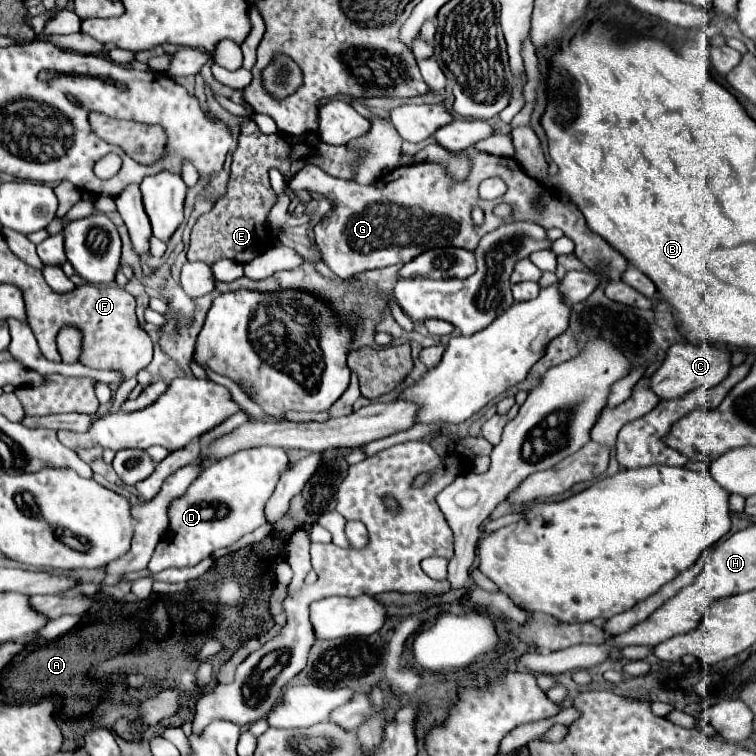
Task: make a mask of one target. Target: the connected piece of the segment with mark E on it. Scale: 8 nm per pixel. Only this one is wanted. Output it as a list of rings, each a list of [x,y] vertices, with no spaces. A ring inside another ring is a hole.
[[[250,120],[242,126],[242,132],[244,134],[232,156],[232,174],[228,182],[228,192],[216,200],[210,212],[202,214],[196,220],[192,228],[188,260],[200,260],[212,266],[220,258],[230,258],[240,264],[246,264],[268,248],[270,240],[268,240],[268,230],[264,226],[264,220],[272,204],[276,202],[276,194],[268,178],[270,168],[278,168],[282,172],[286,180],[286,194],[290,199],[295,197],[289,187],[290,180],[304,164],[318,164],[320,168],[324,168],[326,172],[332,172],[338,178],[352,180],[352,168],[354,168],[356,156],[348,152],[346,146],[324,144],[316,132],[306,132],[299,136],[286,134],[268,136],[268,134],[262,134],[258,126]]]

